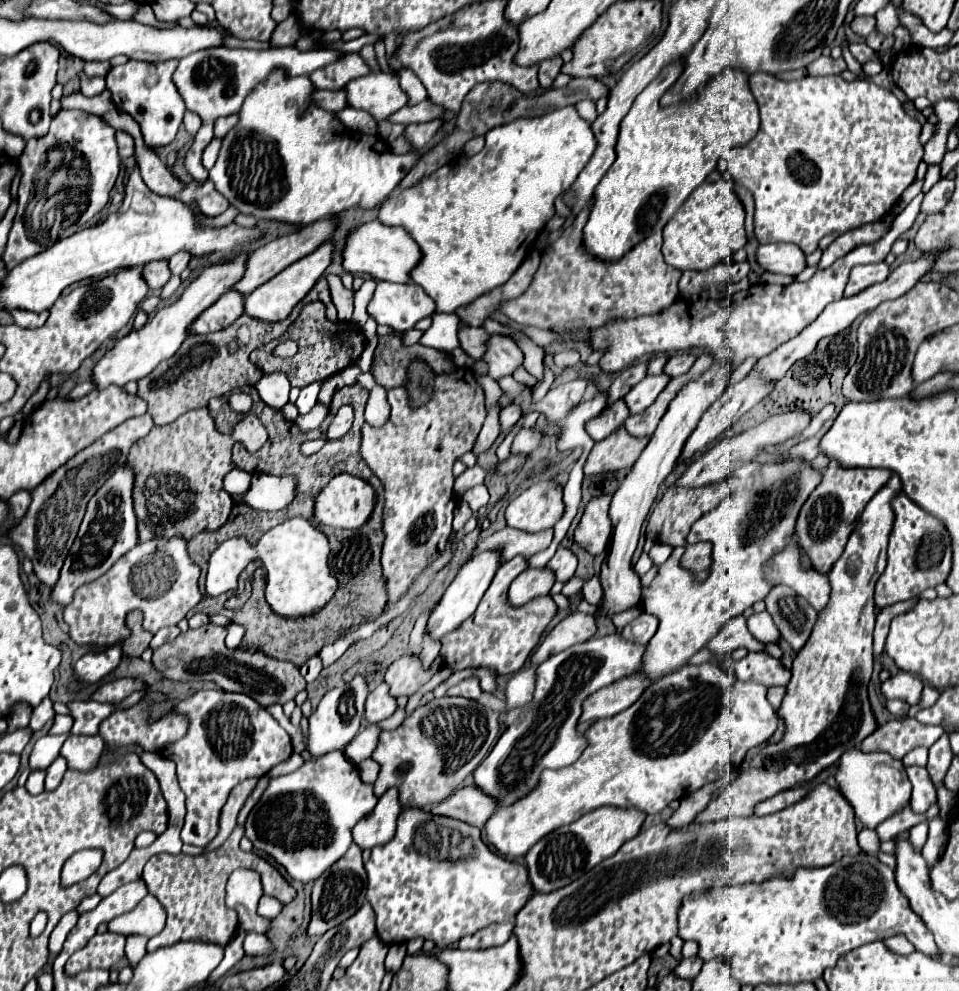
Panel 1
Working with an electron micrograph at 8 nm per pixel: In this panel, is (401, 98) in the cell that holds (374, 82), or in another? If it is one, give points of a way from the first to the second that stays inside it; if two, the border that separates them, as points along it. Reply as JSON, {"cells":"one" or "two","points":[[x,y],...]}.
{"cells":"one","points":[[388,90]]}

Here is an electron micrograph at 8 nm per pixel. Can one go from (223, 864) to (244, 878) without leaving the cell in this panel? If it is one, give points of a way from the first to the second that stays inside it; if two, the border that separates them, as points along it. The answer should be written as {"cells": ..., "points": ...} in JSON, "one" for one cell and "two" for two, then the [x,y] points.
{"cells":"two","points":[[238,930],[238,913],[233,908],[227,907],[226,904],[226,886],[231,873],[240,868],[256,871],[260,875],[264,894]]}

